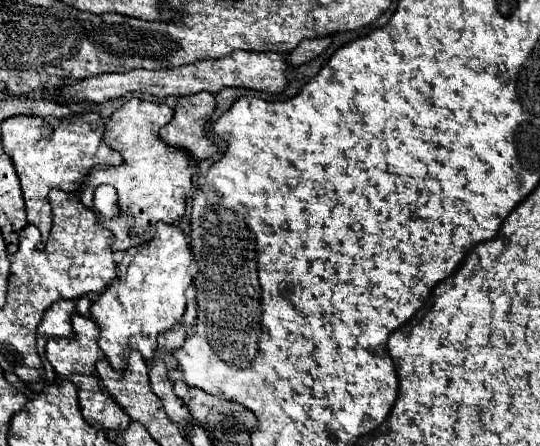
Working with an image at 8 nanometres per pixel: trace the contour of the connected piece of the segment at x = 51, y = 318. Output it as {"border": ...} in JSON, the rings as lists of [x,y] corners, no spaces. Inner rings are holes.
{"border":[[[63,299],[57,301],[45,315],[43,323],[37,327],[37,347],[43,357],[43,347],[49,337],[73,337],[73,327],[71,327],[71,315],[75,313],[75,301]]]}

